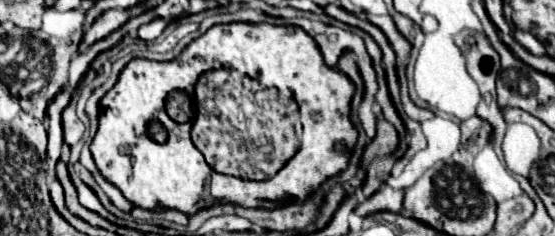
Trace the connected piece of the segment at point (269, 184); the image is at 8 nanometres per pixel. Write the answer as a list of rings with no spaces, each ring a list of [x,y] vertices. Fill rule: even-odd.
[[[231,22],[231,24],[217,24],[209,28],[205,34],[201,34],[197,40],[193,40],[175,60],[169,62],[153,62],[145,58],[133,58],[119,74],[115,86],[101,98],[99,102],[99,128],[97,134],[91,142],[91,156],[105,180],[121,188],[123,196],[139,208],[147,210],[165,210],[165,208],[175,208],[183,214],[193,214],[199,212],[201,208],[209,206],[201,202],[201,194],[205,188],[207,178],[211,176],[211,194],[215,200],[221,202],[233,202],[245,208],[261,208],[269,206],[275,202],[305,202],[307,194],[317,190],[327,178],[339,174],[341,170],[347,168],[349,162],[349,150],[347,146],[353,146],[357,140],[357,130],[353,128],[349,120],[349,104],[353,98],[355,86],[353,82],[339,70],[329,68],[321,60],[321,50],[317,44],[313,44],[313,38],[297,26],[273,26],[273,24],[247,24],[247,22]],[[211,68],[235,68],[249,78],[265,84],[265,86],[275,86],[275,88],[289,88],[293,92],[295,102],[299,104],[301,110],[301,122],[303,122],[303,138],[301,144],[291,156],[291,160],[285,162],[285,166],[269,180],[241,180],[235,176],[225,176],[215,172],[203,158],[203,154],[193,146],[191,142],[191,124],[177,124],[173,122],[167,112],[165,112],[165,98],[171,90],[185,90],[193,94],[197,78],[211,70]],[[313,114],[319,114],[321,120],[313,120]],[[157,118],[163,122],[163,126],[169,132],[169,138],[165,144],[157,144],[147,136],[147,124]],[[335,144],[343,144],[343,152],[335,150]]]

